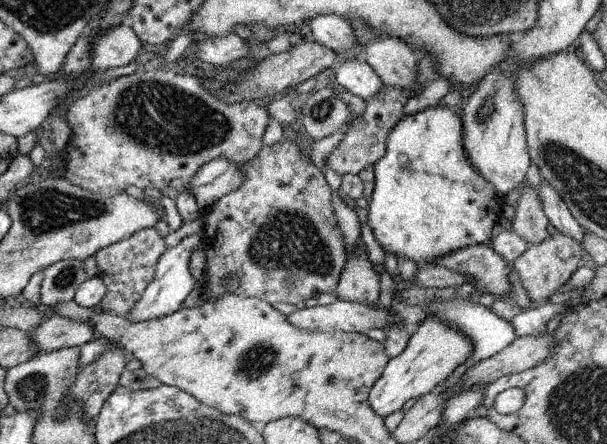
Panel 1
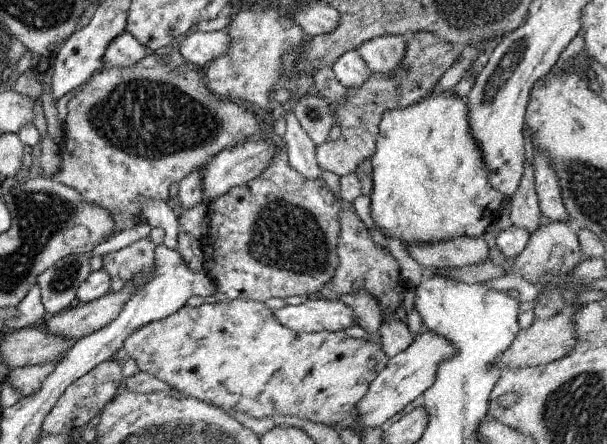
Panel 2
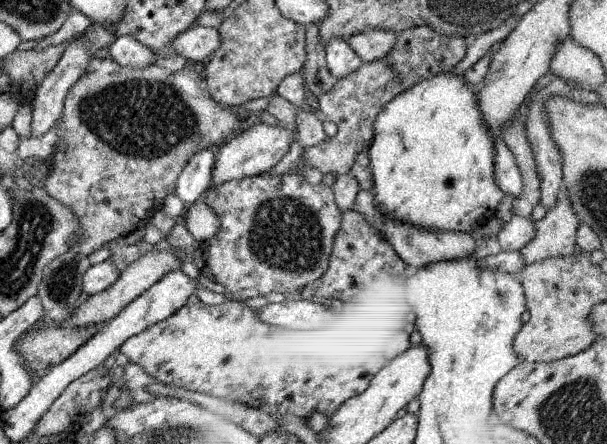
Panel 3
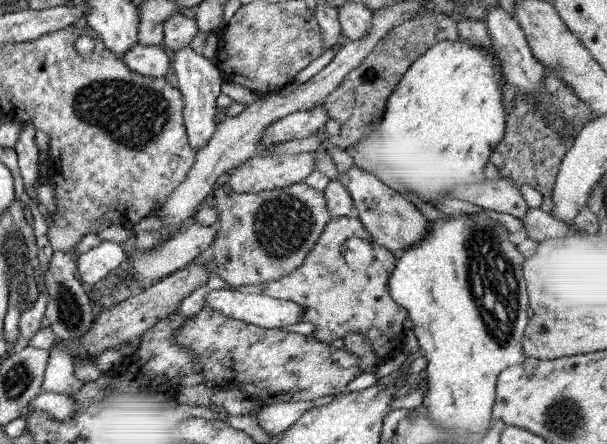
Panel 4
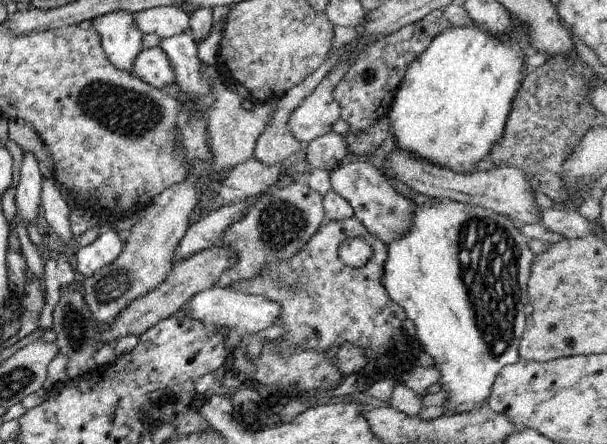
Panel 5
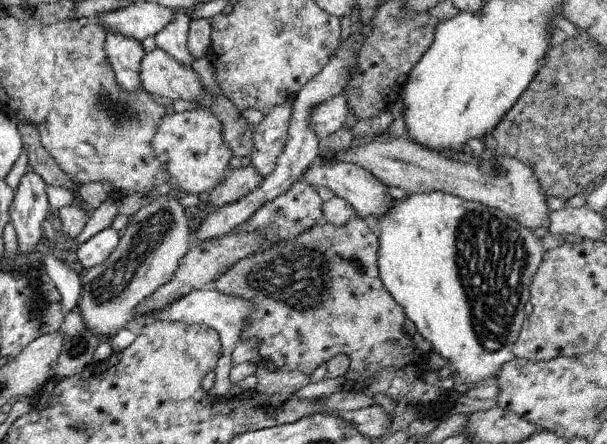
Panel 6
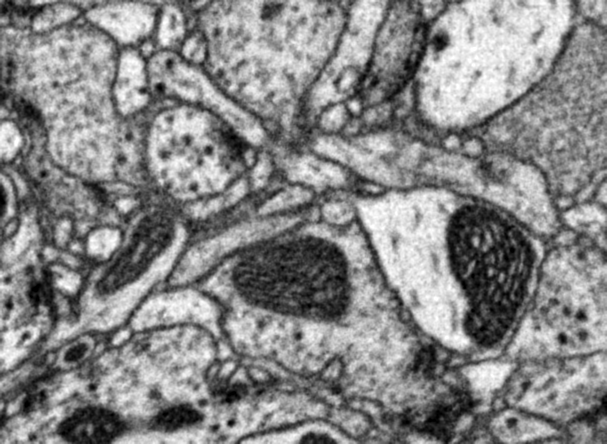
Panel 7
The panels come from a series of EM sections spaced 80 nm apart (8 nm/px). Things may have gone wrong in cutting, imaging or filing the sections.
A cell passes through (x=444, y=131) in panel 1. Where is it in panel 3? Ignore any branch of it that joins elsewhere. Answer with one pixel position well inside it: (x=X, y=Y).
(x=431, y=159)

